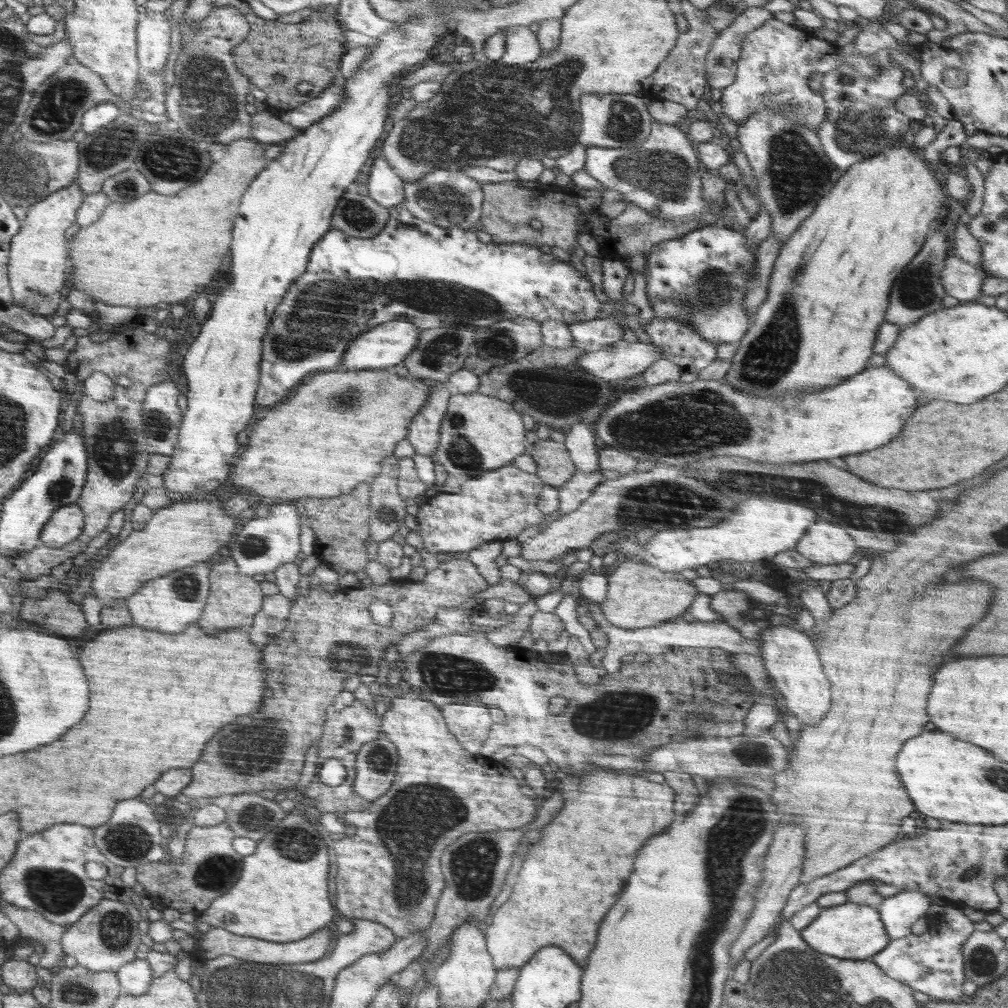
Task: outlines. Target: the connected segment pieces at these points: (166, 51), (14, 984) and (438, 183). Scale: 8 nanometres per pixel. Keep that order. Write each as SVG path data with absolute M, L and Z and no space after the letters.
M148 13L138 27L138 61L148 72L160 72L170 56L170 34L173 22L163 13Z
M10 958L1 966L1 979L12 992L31 992L36 989L36 981L42 972L38 966L31 965L27 960Z
M438 169L414 182L404 182L403 207L424 221L440 225L442 228L458 227L472 229L478 225L482 216L483 190L482 184L463 171Z

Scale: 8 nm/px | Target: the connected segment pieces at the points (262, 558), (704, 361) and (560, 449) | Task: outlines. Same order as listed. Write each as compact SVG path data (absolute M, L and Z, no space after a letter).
M272 502L268 516L246 522L224 551L237 562L242 576L254 576L276 571L282 564L293 563L301 552L300 517L295 502Z
M655 317L644 328L652 345L662 347L663 357L677 364L682 373L699 373L717 359L718 344L704 340L683 320Z
M552 439L538 440L526 448L526 452L536 462L534 473L541 477L544 485L559 488L577 472L565 443Z

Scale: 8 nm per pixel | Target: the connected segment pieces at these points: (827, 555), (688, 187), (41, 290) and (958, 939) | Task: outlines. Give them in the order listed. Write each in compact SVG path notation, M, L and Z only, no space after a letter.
M818 518L808 527L795 549L806 559L818 565L847 563L858 552L852 537L838 524Z
M654 120L642 147L588 147L585 169L605 189L617 190L626 203L632 203L650 214L659 213L661 218L674 222L701 222L708 227L719 221L725 223L725 215L720 217L720 208L702 198L704 168L687 134L676 125Z
M72 183L43 199L27 208L25 223L18 234L13 236L8 268L13 299L19 307L38 315L52 314L60 304L60 290L64 286L64 270L68 258L66 230L74 224L78 206L81 206L84 200L84 193L78 185Z
M945 906L944 913L929 920L930 929L920 936L910 933L904 938L892 940L870 960L894 980L900 980L910 988L924 992L938 1000L962 998L965 970L963 944L974 932L974 922L964 915L961 908Z

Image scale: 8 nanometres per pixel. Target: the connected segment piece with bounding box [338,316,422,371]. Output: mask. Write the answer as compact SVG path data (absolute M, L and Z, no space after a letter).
M401 316L389 323L380 324L372 331L365 332L350 346L345 356L345 363L338 370L366 370L367 368L394 368L400 364L412 350L416 349L422 330L412 323L408 316Z

